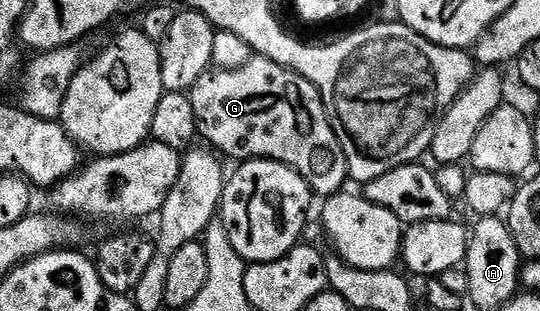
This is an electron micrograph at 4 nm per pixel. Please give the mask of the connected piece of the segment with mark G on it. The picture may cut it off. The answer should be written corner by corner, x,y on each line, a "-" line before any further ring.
253,56
246,67
216,69
202,75
190,90
194,103
194,115
198,123
198,134
209,141
217,154
233,157
236,163
245,161
277,161
288,165
308,184
317,198
327,199
349,184
348,164
342,147
336,141
336,133
328,118
328,112
320,98
320,92
302,75
282,67
265,57

